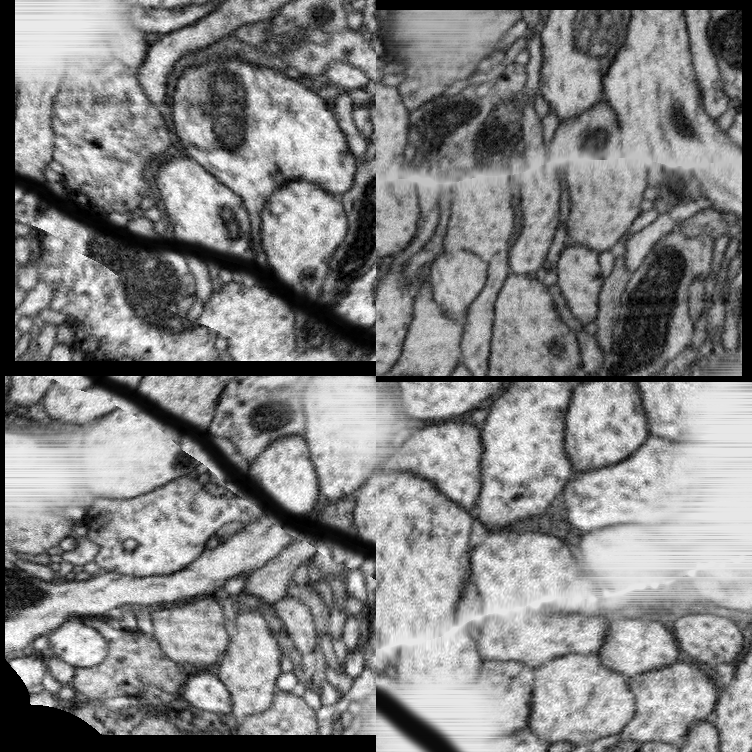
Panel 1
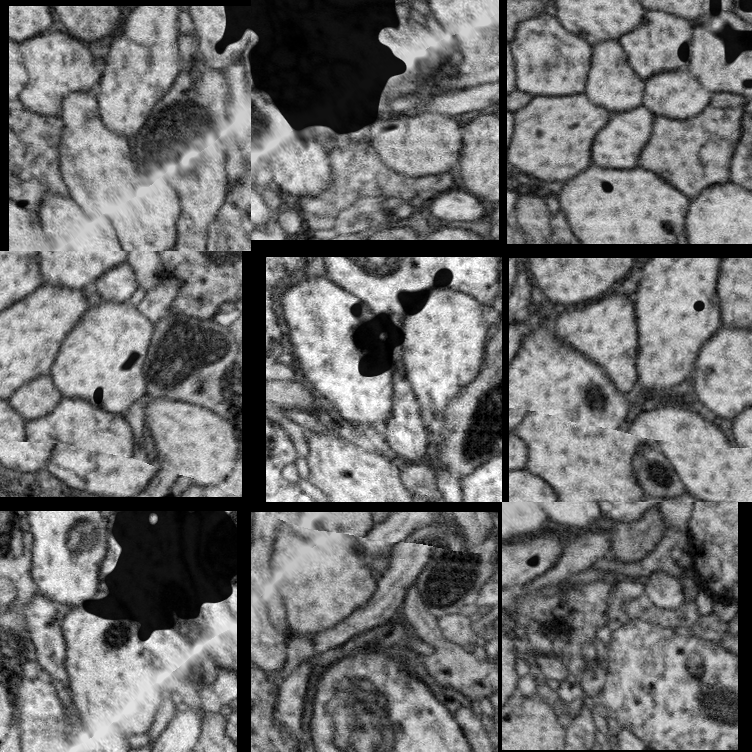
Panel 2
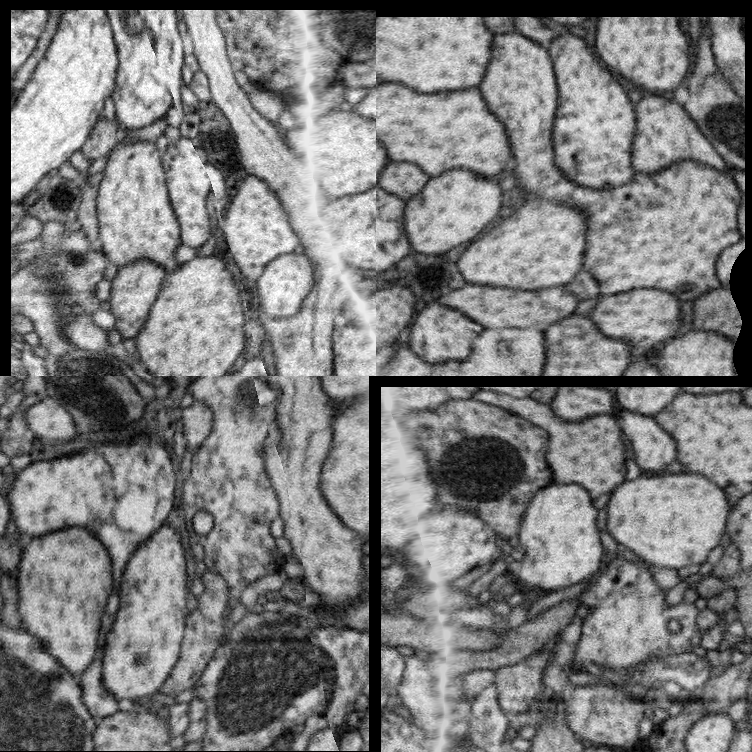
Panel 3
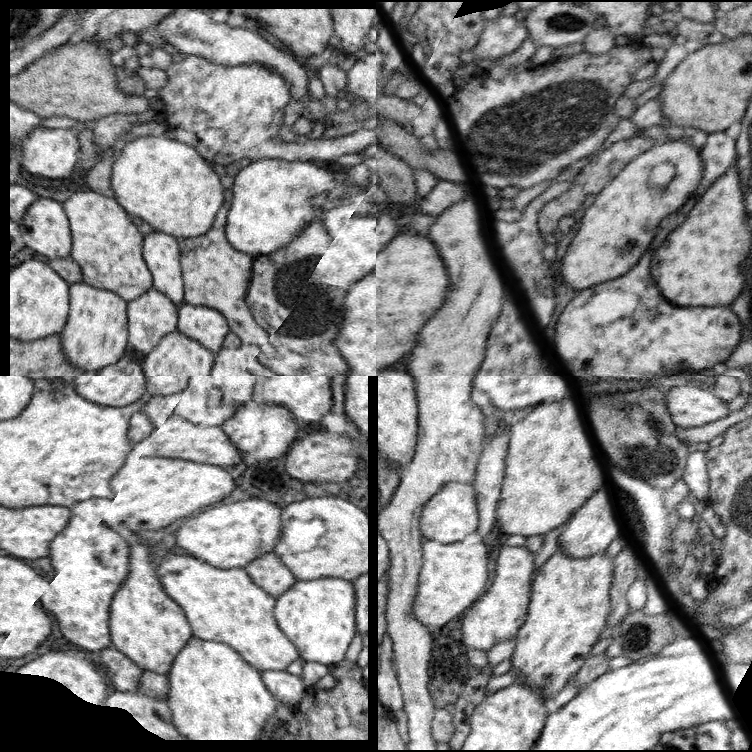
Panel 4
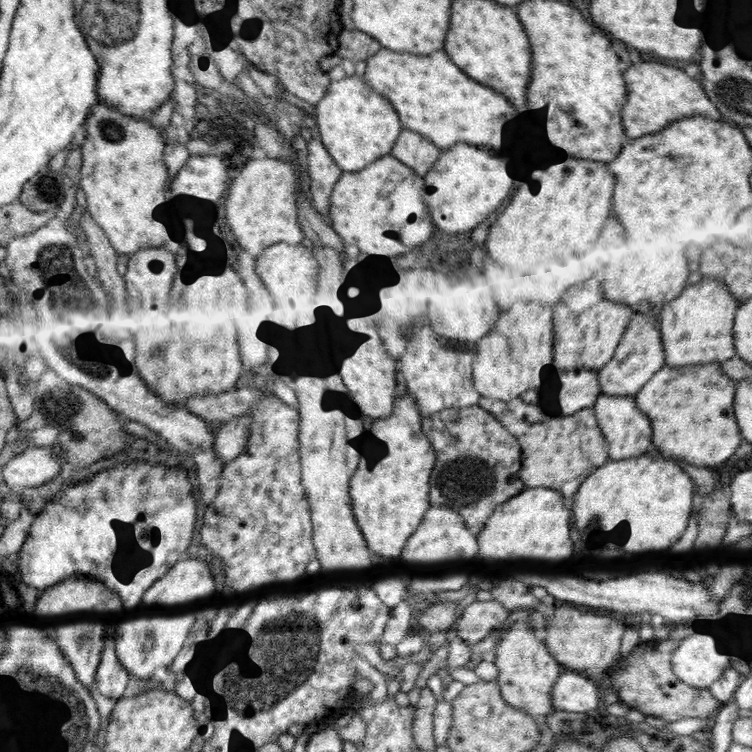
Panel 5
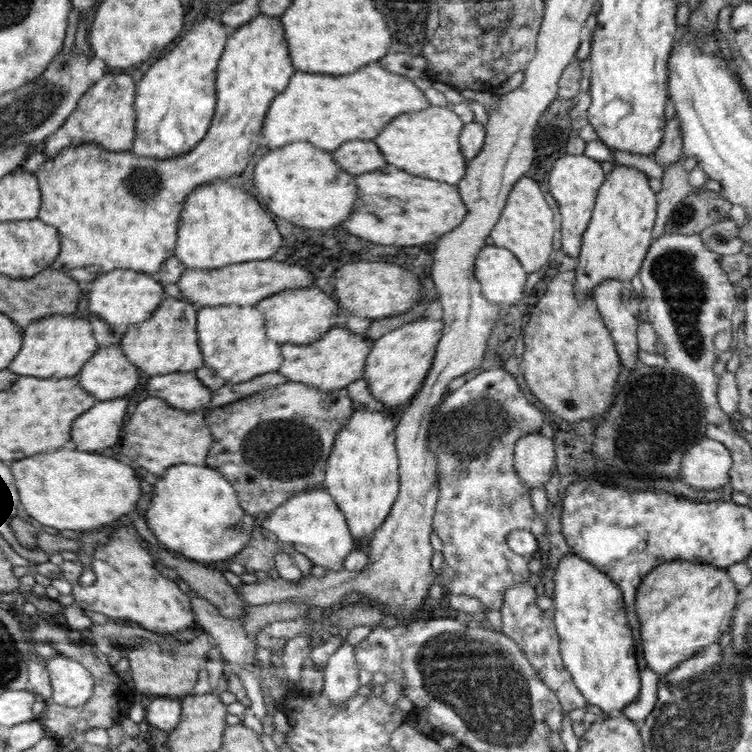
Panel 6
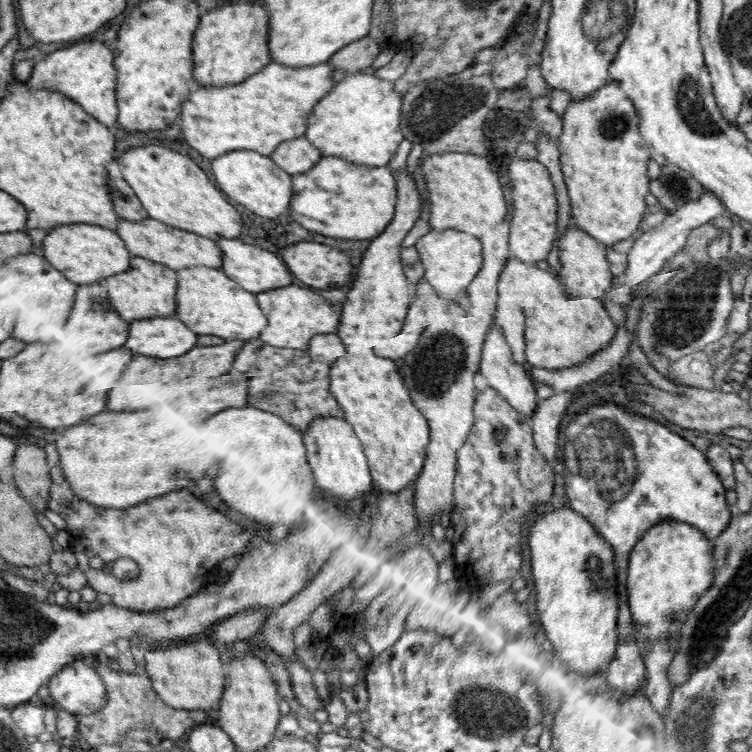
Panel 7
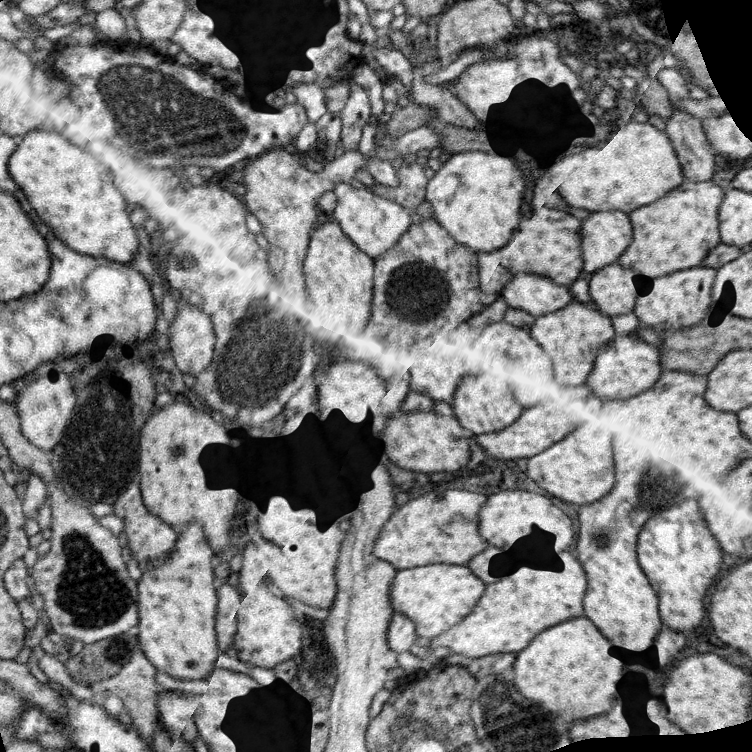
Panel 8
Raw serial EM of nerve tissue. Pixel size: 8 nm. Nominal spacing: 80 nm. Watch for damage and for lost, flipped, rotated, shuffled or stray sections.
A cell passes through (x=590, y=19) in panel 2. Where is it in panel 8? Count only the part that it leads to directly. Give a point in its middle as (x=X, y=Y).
(x=627, y=366)

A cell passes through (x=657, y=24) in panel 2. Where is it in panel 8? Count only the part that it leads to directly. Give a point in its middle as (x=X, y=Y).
(x=572, y=337)

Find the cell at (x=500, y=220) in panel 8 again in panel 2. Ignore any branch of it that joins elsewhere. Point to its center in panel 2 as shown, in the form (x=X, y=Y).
(x=733, y=237)

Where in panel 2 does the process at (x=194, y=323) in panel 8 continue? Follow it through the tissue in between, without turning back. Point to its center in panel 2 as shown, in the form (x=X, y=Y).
(x=262, y=644)

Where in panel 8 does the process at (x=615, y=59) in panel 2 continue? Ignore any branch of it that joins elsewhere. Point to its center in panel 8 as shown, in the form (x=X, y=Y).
(x=612, y=289)

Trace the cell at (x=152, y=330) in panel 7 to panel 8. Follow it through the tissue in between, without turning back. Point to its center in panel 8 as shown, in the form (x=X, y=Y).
(x=537, y=295)

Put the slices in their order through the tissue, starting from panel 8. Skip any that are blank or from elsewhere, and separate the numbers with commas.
8, 6, 3, 4, 5, 1, 7, 2

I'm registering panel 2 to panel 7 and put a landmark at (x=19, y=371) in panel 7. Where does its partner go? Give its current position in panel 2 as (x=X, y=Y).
(x=532, y=124)

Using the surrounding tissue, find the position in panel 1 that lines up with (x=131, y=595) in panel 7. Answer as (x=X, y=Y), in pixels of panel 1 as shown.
(x=134, y=566)

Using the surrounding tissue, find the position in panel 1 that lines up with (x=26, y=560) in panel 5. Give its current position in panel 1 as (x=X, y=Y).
(x=351, y=167)

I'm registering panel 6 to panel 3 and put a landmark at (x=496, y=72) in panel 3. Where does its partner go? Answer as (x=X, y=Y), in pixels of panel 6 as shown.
(x=282, y=51)

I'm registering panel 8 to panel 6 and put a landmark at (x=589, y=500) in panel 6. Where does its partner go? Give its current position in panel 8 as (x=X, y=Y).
(x=135, y=330)

